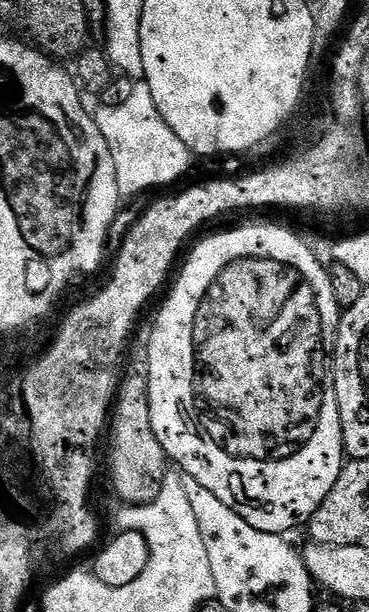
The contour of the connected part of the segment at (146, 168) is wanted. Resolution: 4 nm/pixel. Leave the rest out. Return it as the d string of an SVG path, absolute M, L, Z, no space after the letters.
M136 81L132 97L124 105L100 105L97 110L93 119L110 148L122 197L129 198L149 188L169 184L188 170L193 154L161 116L147 81Z

